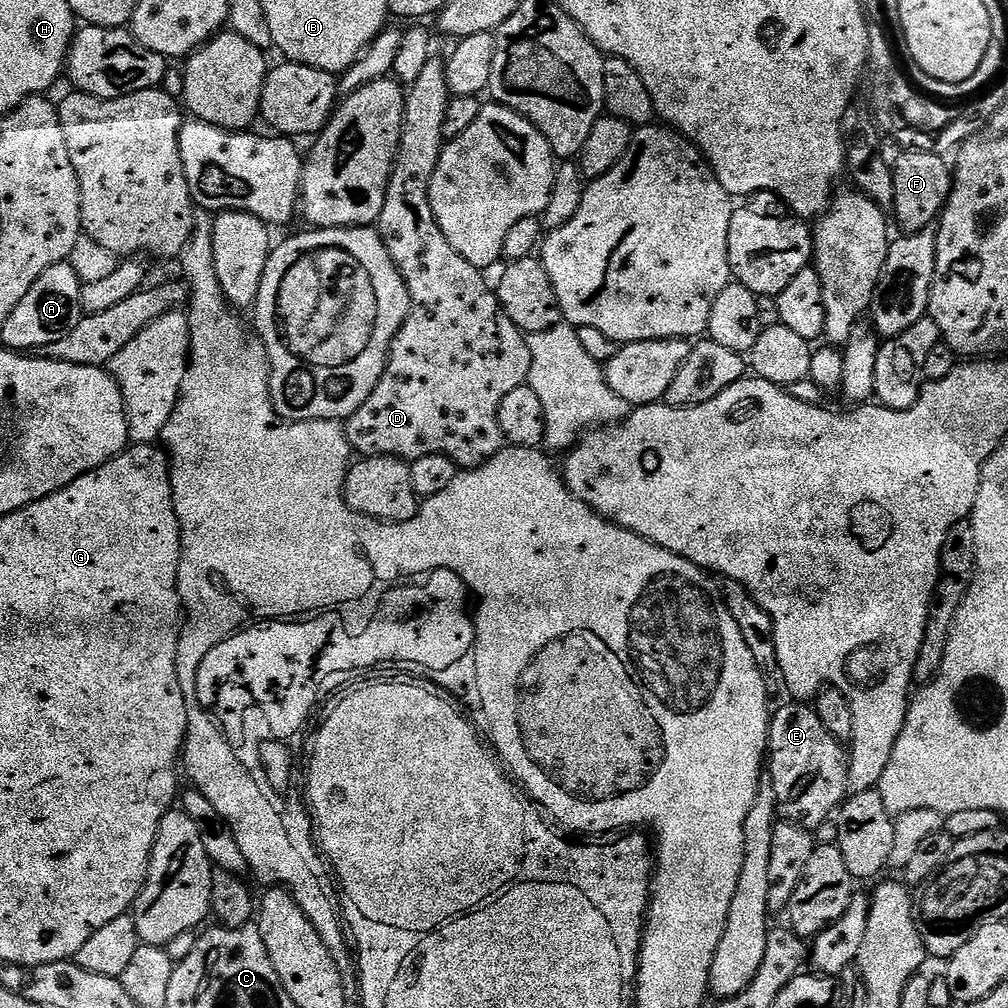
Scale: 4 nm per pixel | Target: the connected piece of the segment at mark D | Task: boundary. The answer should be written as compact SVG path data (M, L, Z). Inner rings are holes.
M433 58L426 64L415 83L407 89L404 97L404 129L400 135L400 149L396 152L396 162L392 165L392 176L388 180L386 198L378 221L378 231L384 240L386 250L392 261L398 266L398 270L408 287L410 310L406 322L400 327L394 338L392 351L388 357L388 365L378 382L378 386L374 386L374 394L370 394L370 398L366 398L366 402L362 402L360 409L348 417L346 427L348 429L348 441L353 453L359 454L361 457L399 456L401 460L411 462L422 458L426 454L446 454L461 469L467 470L477 468L484 461L494 458L494 454L498 454L500 449L505 447L506 441L502 430L498 426L498 406L502 406L502 398L506 398L506 394L510 394L513 390L518 390L518 386L528 383L530 346L528 345L528 336L521 332L518 326L514 326L514 322L510 322L506 310L496 297L493 285L491 283L488 285L484 281L485 273L481 269L470 266L470 262L466 262L466 258L462 258L462 254L458 254L458 250L454 250L454 246L450 246L450 242L446 242L446 234L442 234L442 230L434 218L434 210L430 206L430 182L434 178L434 170L438 166L440 155L446 143L444 123L446 122L446 108L449 99L450 93L445 74L445 63L441 59Z

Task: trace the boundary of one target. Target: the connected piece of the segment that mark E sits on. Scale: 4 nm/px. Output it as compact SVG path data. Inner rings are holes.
M787 702L780 709L773 711L770 716L770 723L768 726L768 751L766 756L766 772L772 778L772 785L774 786L774 798L776 799L776 814L781 821L789 824L796 824L800 828L807 828L809 830L816 830L816 827L823 822L824 819L831 817L833 813L839 809L842 801L846 796L846 789L848 787L848 758L846 755L846 748L841 741L834 738L834 734L830 734L830 730L826 730L826 726L822 726L822 718L818 718L815 707L809 706L804 702Z

